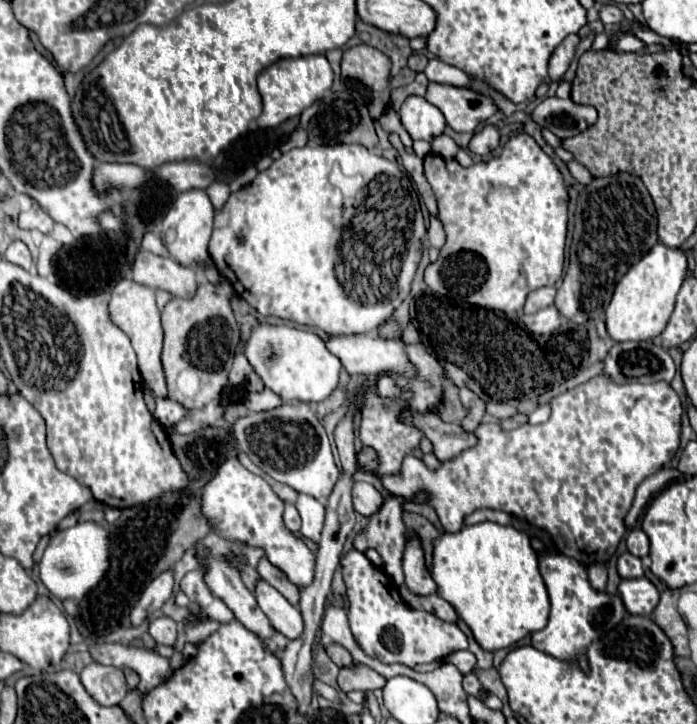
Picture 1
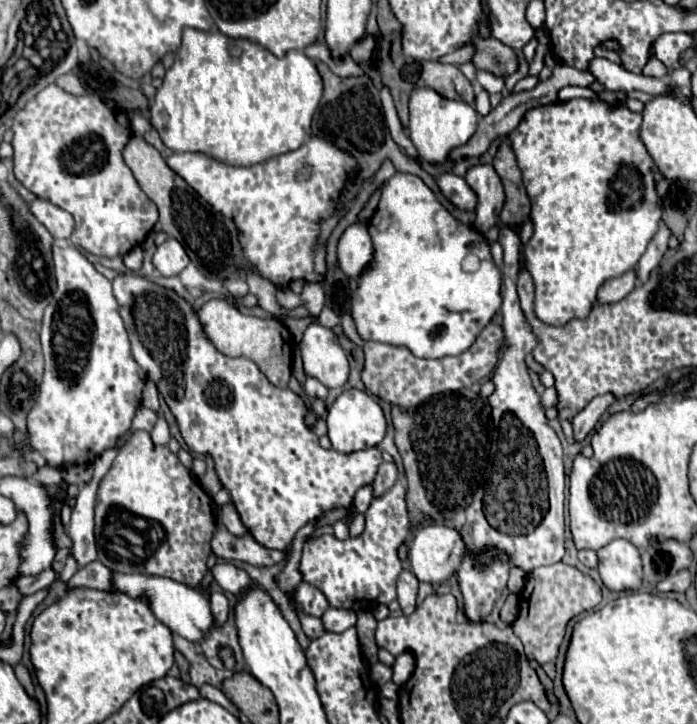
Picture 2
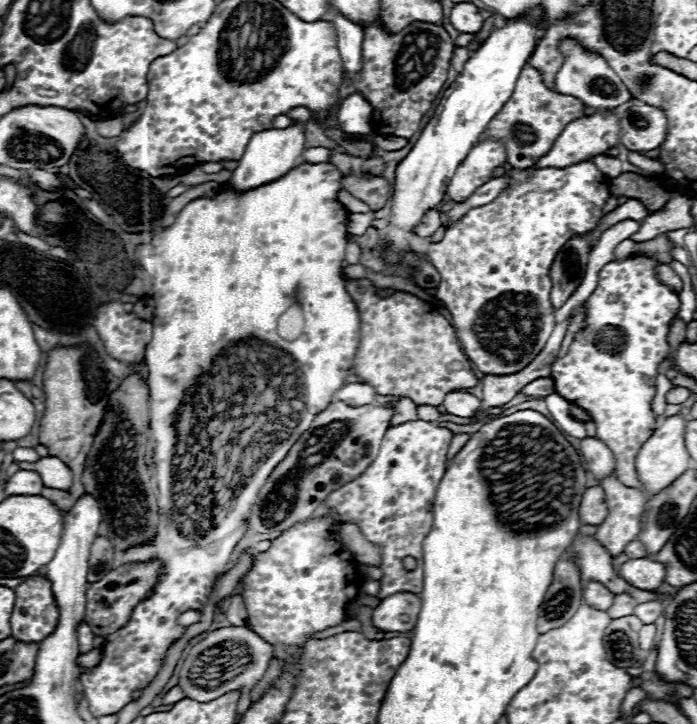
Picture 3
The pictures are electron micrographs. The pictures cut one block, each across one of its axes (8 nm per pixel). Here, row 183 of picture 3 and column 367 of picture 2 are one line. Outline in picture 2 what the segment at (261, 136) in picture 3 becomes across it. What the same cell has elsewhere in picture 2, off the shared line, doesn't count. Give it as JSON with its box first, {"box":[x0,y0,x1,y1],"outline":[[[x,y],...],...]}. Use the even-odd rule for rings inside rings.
{"box":[338,224,374,280],"outline":[[[352,224],[338,242],[338,264],[348,278],[358,280],[362,272],[374,260],[374,244],[370,240],[368,228],[362,224]]]}

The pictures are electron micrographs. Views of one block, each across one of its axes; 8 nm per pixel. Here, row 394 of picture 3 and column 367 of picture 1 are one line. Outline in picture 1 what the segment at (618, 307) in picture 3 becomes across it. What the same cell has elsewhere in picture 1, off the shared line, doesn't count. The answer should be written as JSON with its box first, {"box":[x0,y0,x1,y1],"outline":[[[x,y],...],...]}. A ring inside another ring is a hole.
{"box":[340,550,468,668],"outline":[[[352,550],[340,562],[350,598],[350,630],[368,656],[378,658],[384,664],[406,664],[414,668],[416,664],[434,662],[456,650],[468,648],[466,636],[456,624],[438,620],[438,616],[430,612],[412,610],[404,606],[402,600],[394,600],[390,590],[380,582],[380,570],[372,566],[362,552]]]}

